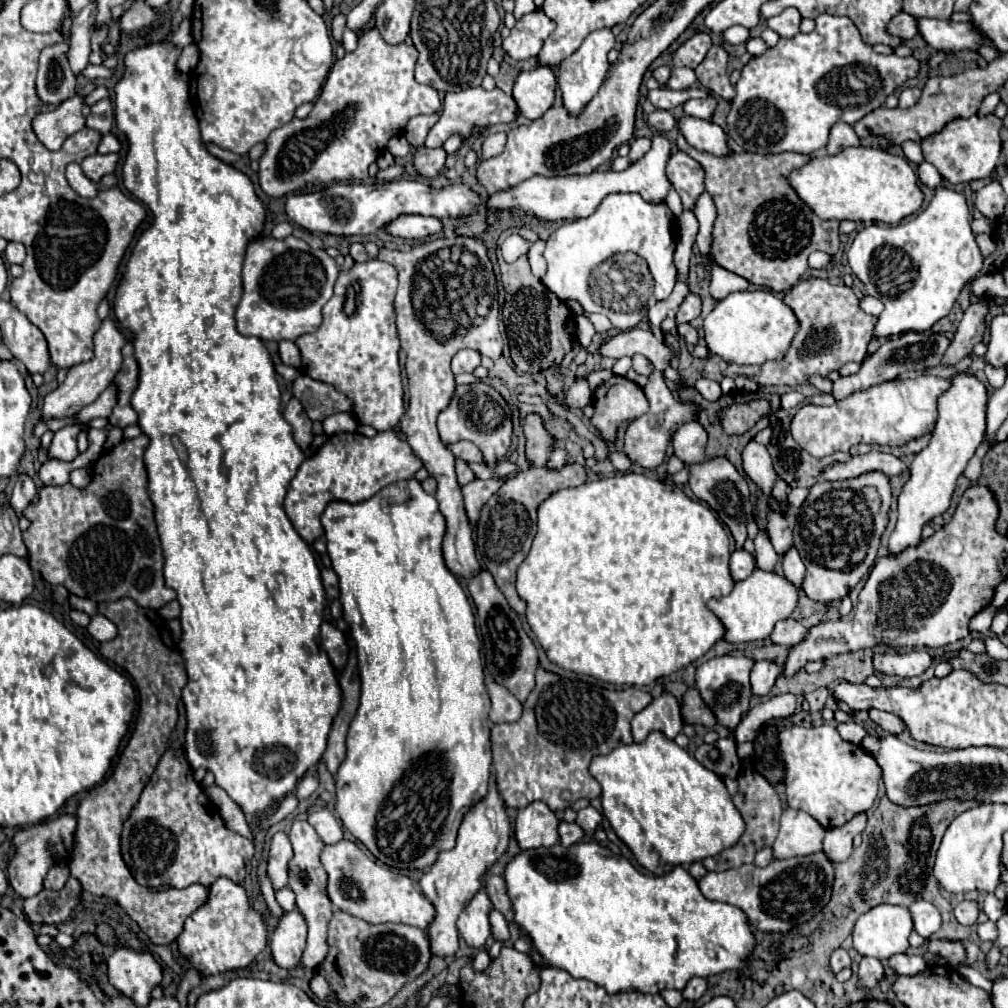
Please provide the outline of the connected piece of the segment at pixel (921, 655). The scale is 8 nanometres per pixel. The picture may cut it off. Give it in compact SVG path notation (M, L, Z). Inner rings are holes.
M912 651L906 655L876 655L874 669L882 675L900 675L914 677L922 675L932 665L932 657L924 651Z

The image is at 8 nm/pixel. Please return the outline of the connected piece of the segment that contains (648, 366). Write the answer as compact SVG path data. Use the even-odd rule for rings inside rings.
M634 355L634 357L632 357L632 369L634 369L636 373L648 377L648 375L652 373L652 363L650 363L644 355Z

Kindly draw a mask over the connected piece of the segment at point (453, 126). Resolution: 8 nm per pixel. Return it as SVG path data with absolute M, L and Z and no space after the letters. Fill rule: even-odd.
M470 87L466 91L460 91L460 93L446 93L446 99L444 99L444 105L442 105L442 113L440 113L440 119L438 123L428 131L428 137L426 137L426 147L434 149L434 147L442 147L444 141L452 135L452 133L460 133L462 137L468 137L472 133L472 125L478 125L480 129L488 127L488 125L494 125L494 123L512 123L516 121L520 115L518 111L518 105L514 101L512 95L506 95L502 89L492 89L492 91L486 91L482 87Z

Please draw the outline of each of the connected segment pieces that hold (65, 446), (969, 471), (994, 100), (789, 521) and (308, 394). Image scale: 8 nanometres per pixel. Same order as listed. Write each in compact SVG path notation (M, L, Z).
M78 423L64 425L62 429L58 429L54 433L52 445L48 449L48 457L50 459L58 459L58 461L72 461L78 455L76 437L78 437L80 431L82 431L82 427Z
M992 441L982 443L982 445L976 449L974 457L968 461L968 467L966 467L966 471L964 471L964 477L968 477L970 481L976 481L976 479L980 477L980 465L982 465L982 457L984 457L984 455L986 455L986 451L990 449L990 443L992 443Z
M997 92L990 93L983 99L977 114L983 117L984 115L994 113L999 102L999 94Z
M791 506L789 515L784 519L780 513L776 513L772 509L768 511L766 531L768 531L768 537L778 555L782 555L782 551L786 551L786 547L790 547L790 543L792 543L792 530L796 524L798 513L799 509Z
M300 375L294 381L292 393L302 403L306 415L312 421L324 421L328 415L352 409L352 403L342 393L338 393L332 385L314 381L308 375Z

